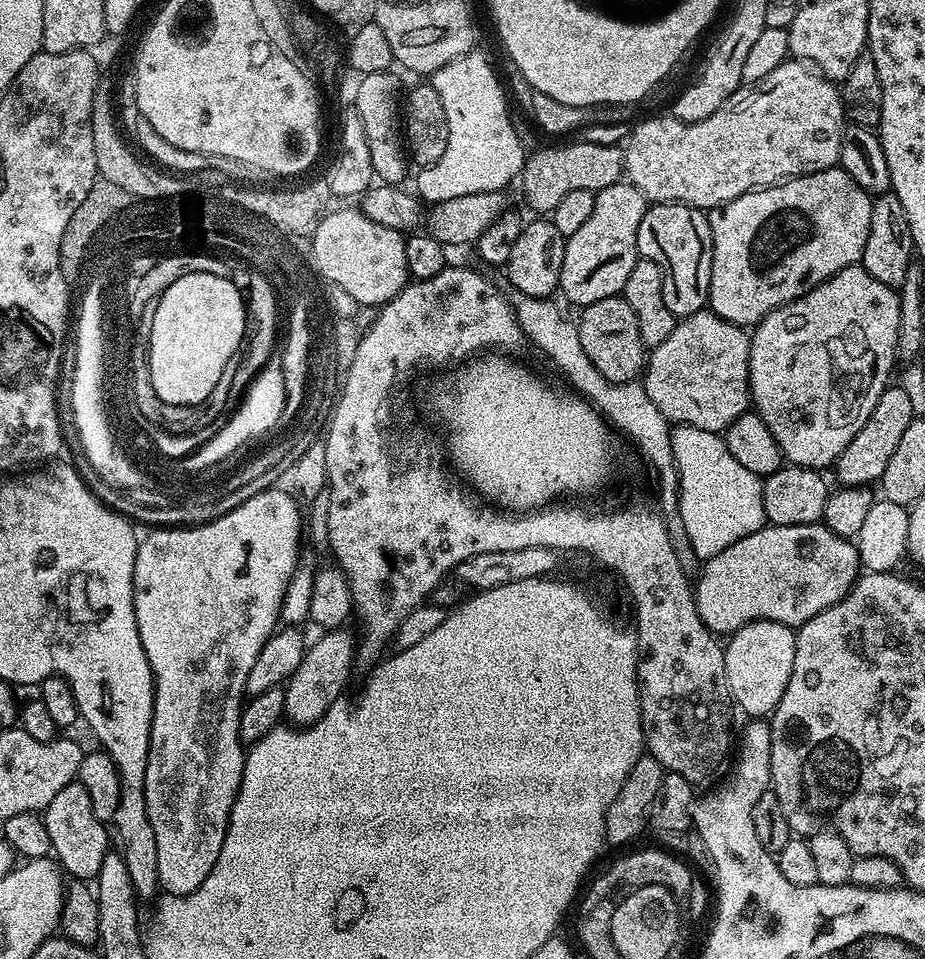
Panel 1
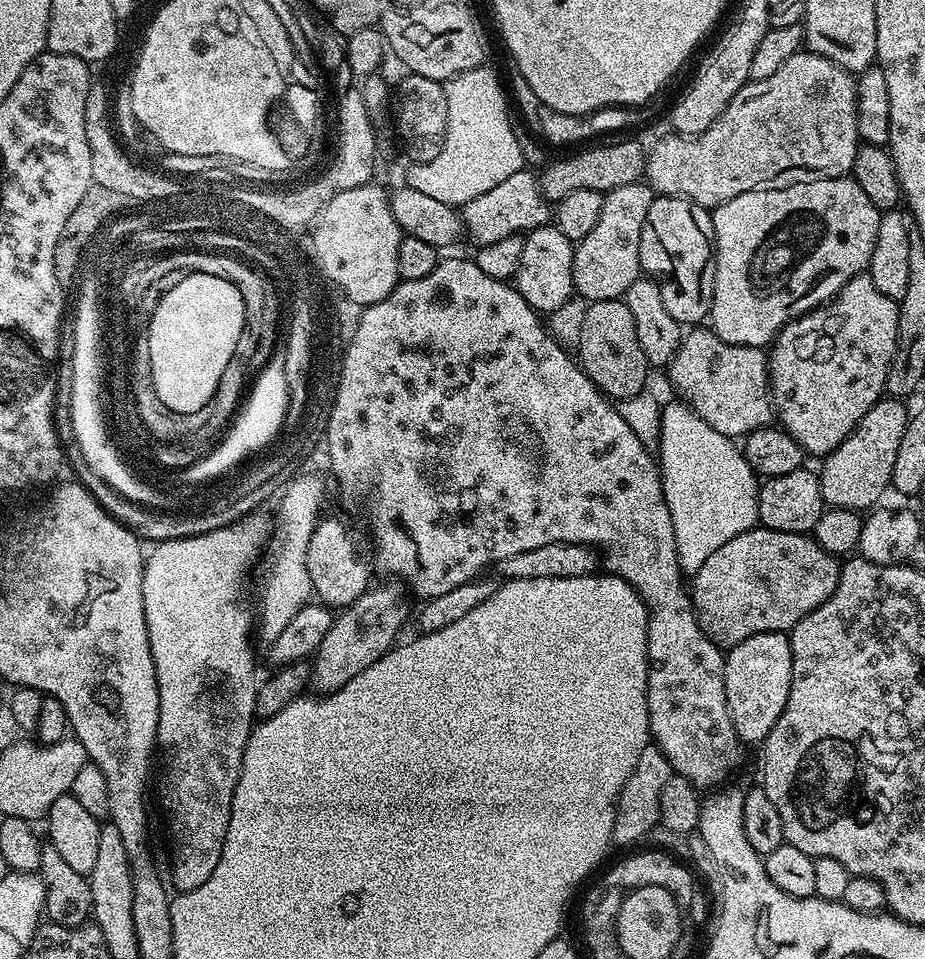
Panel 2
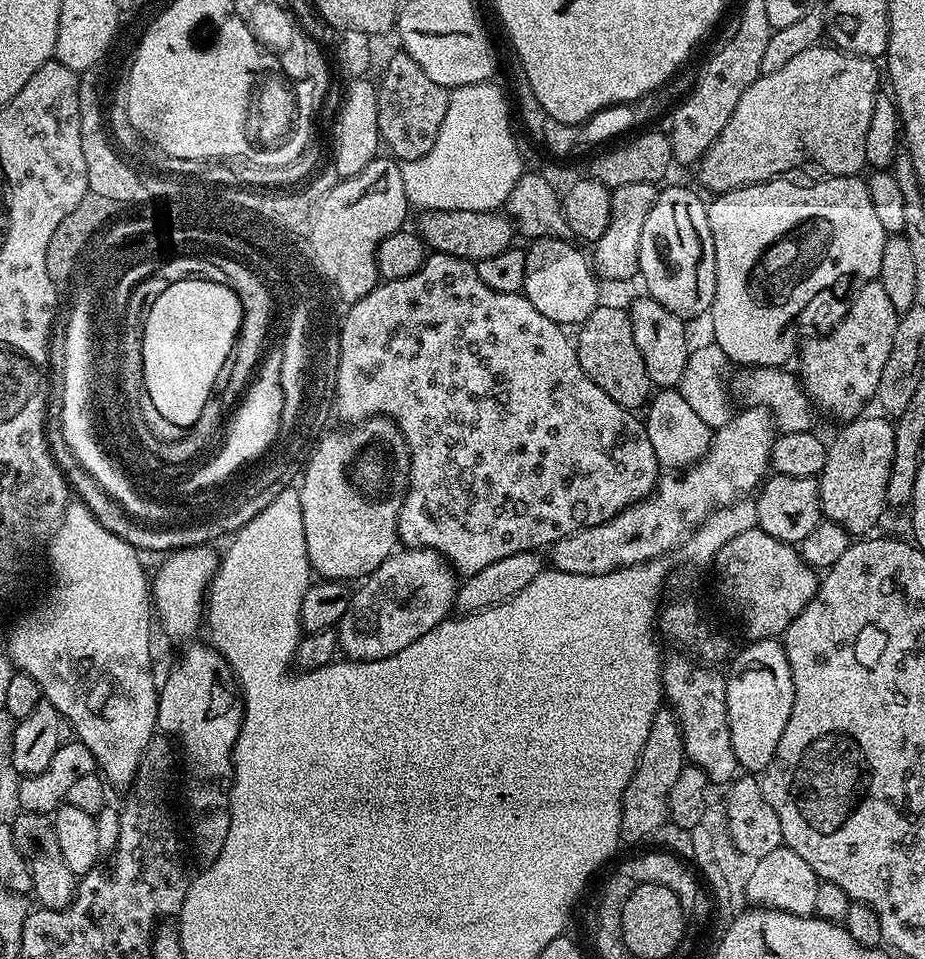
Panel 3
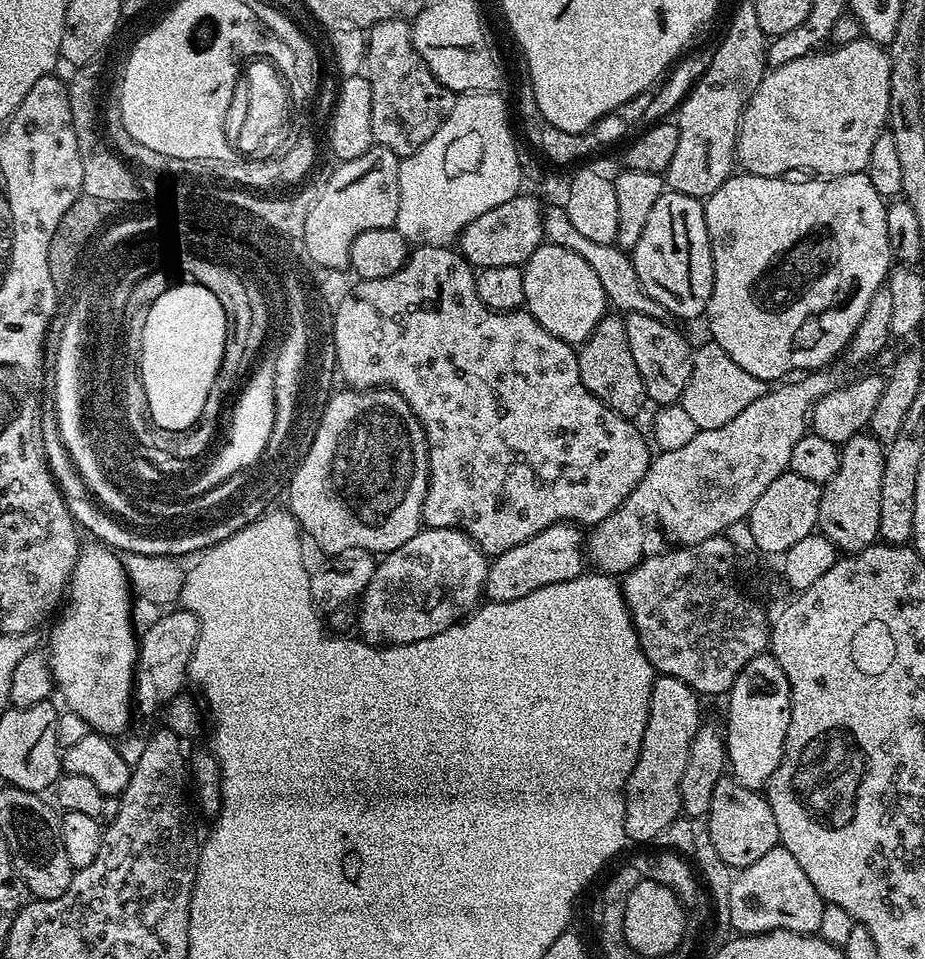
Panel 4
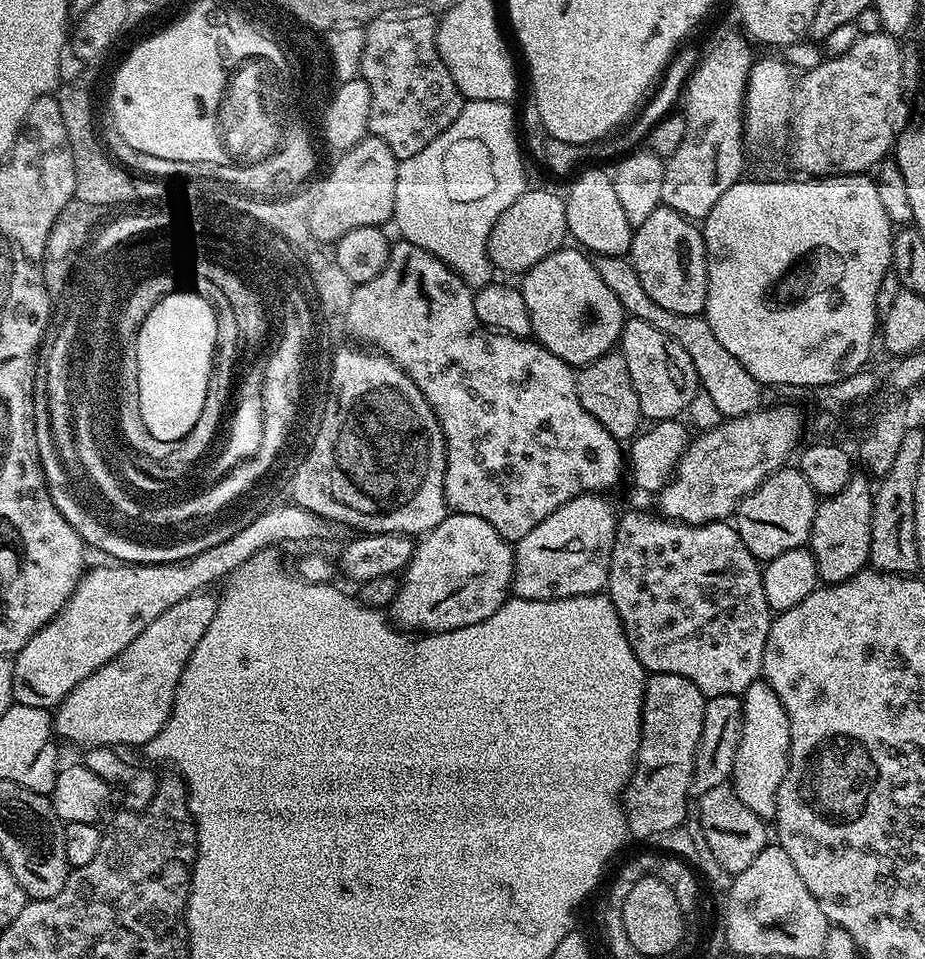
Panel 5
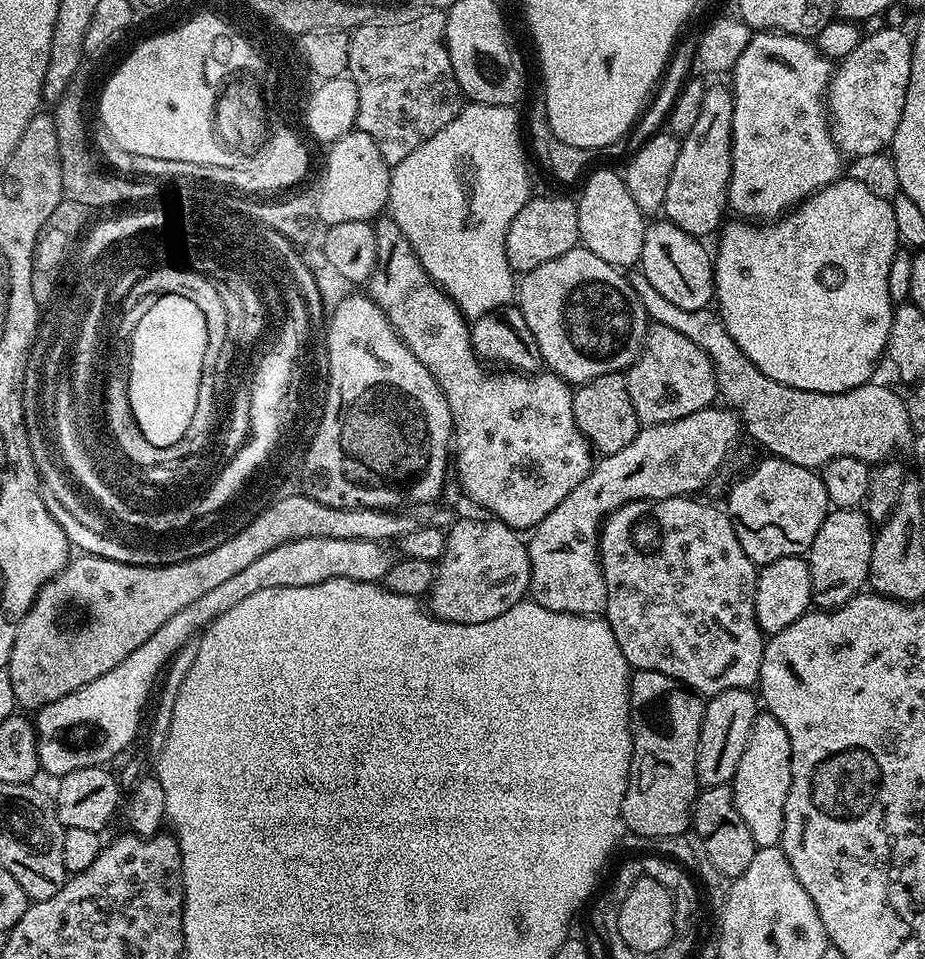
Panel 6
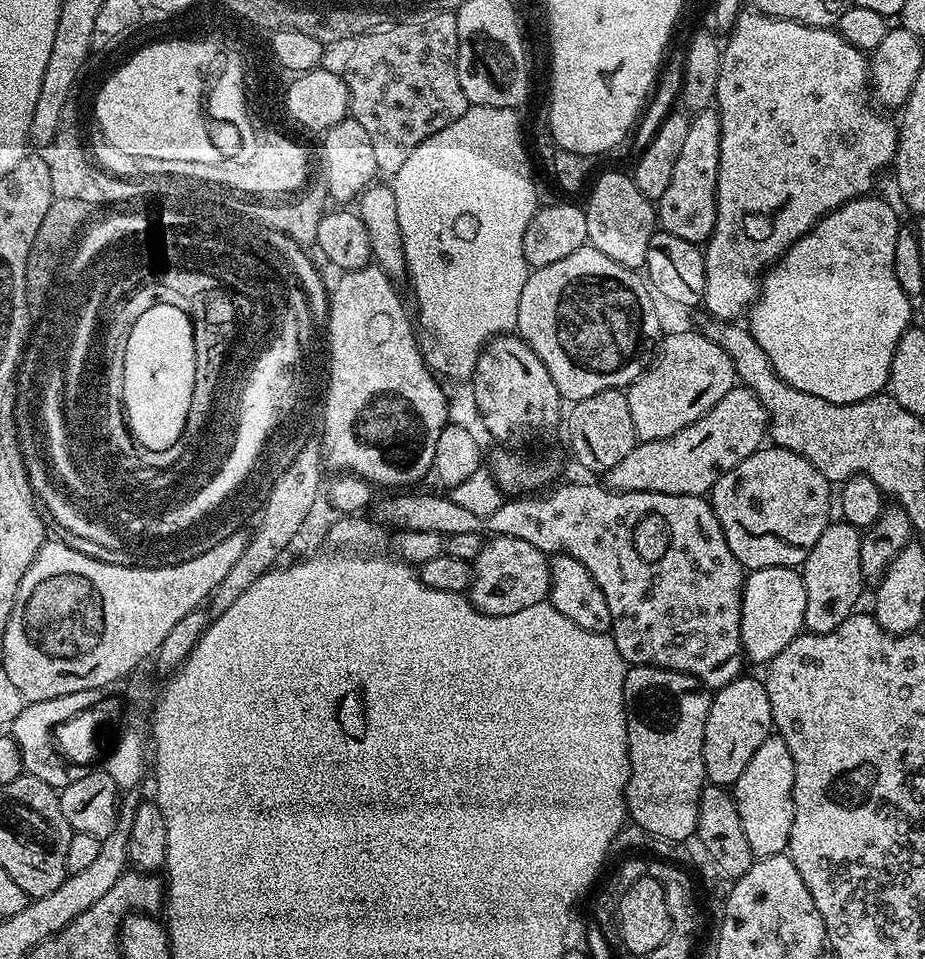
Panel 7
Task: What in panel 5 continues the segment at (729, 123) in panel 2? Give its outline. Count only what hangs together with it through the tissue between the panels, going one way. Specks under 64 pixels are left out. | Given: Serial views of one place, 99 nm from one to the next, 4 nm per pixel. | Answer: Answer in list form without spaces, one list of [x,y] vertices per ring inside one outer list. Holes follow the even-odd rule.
[[[877,30],[854,41],[841,56],[832,56],[814,65],[805,74],[804,81],[801,79],[798,84],[798,103],[790,121],[792,160],[804,171],[801,173],[812,178],[868,174],[887,157],[884,156],[887,152],[889,155],[893,151],[896,137],[905,123],[903,120],[908,116],[908,108],[904,105],[903,61],[901,41],[883,30]]]

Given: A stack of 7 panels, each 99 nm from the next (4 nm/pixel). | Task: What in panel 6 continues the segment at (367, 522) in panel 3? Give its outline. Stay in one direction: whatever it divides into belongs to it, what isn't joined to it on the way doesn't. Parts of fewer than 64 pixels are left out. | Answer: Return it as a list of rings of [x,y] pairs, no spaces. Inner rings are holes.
[[[371,295],[348,299],[340,312],[332,313],[329,323],[332,327],[331,399],[327,420],[308,459],[308,474],[316,500],[335,508],[416,510],[431,505],[436,502],[431,500],[444,492],[448,468],[450,472],[450,449],[454,444],[452,415],[443,390],[430,370],[404,344]]]

